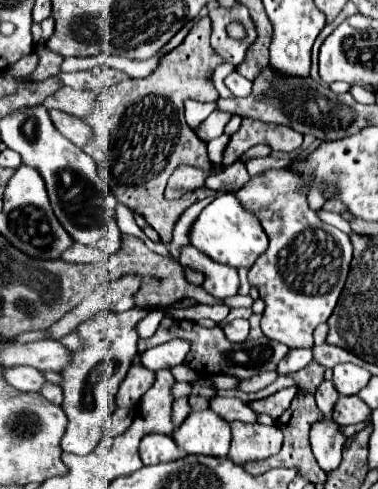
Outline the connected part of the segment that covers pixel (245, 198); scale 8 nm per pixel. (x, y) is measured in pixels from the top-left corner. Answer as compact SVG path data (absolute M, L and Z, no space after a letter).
M267 169L255 177L251 177L241 189L231 191L239 203L247 211L253 211L263 227L263 231L269 237L269 247L267 251L255 261L255 265L249 269L249 283L259 287L261 299L265 301L265 313L261 319L261 329L267 337L287 345L289 349L299 349L299 347L313 347L313 331L319 323L325 323L329 315L333 313L337 299L341 295L341 289L347 279L349 263L351 263L351 241L349 237L323 223L317 213L309 207L307 197L301 195L303 191L303 179L291 171L291 169Z

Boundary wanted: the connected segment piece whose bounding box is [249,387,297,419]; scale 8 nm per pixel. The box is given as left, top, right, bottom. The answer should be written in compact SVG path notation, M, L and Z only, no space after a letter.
M295 387L281 389L281 391L277 391L275 395L271 395L267 399L259 399L259 401L249 403L249 407L255 413L265 413L265 415L269 415L273 419L279 419L279 415L283 415L283 411L287 411L287 407L291 405L291 401L293 401L295 395L297 395Z

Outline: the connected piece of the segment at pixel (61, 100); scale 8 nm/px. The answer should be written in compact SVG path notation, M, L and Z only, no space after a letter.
M61 87L55 95L49 95L41 105L47 109L59 109L75 117L85 117L87 111L91 111L91 105L95 101L93 93L77 93L69 87Z

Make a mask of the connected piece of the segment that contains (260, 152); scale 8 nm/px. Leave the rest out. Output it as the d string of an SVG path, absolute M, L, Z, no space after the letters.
M258 145L255 147L252 147L251 149L247 150L245 153L243 153L240 157L241 161L244 163L247 162L250 158L253 157L266 157L270 155L271 149L267 145Z

